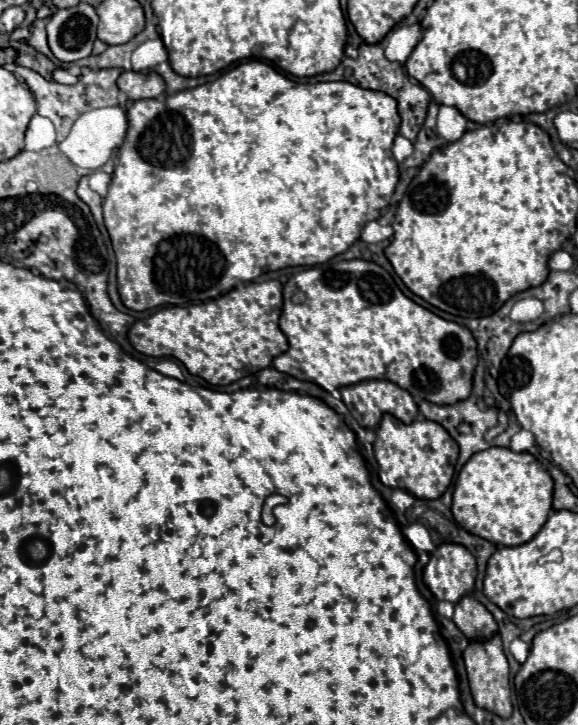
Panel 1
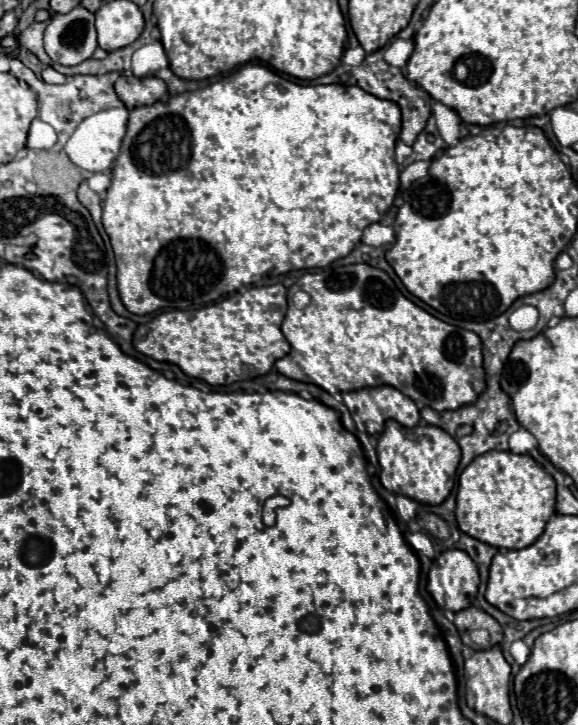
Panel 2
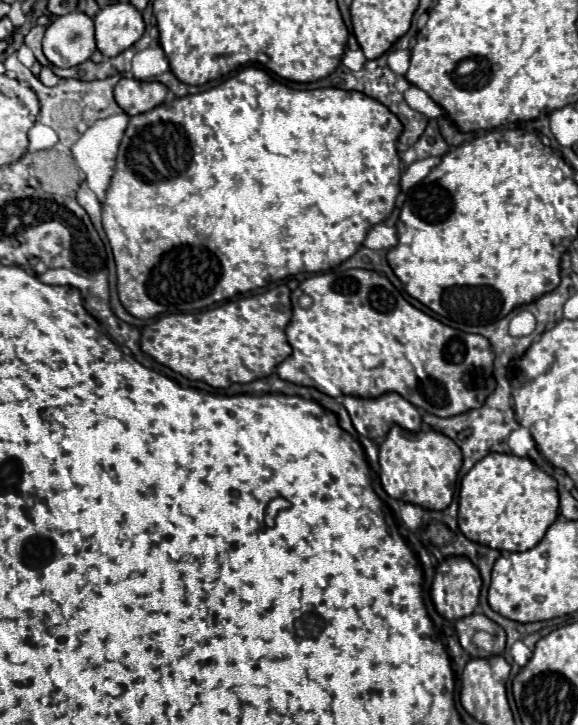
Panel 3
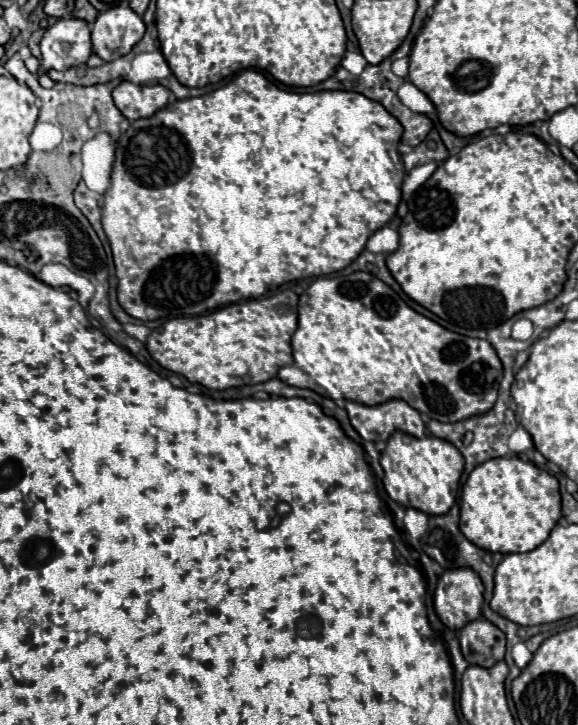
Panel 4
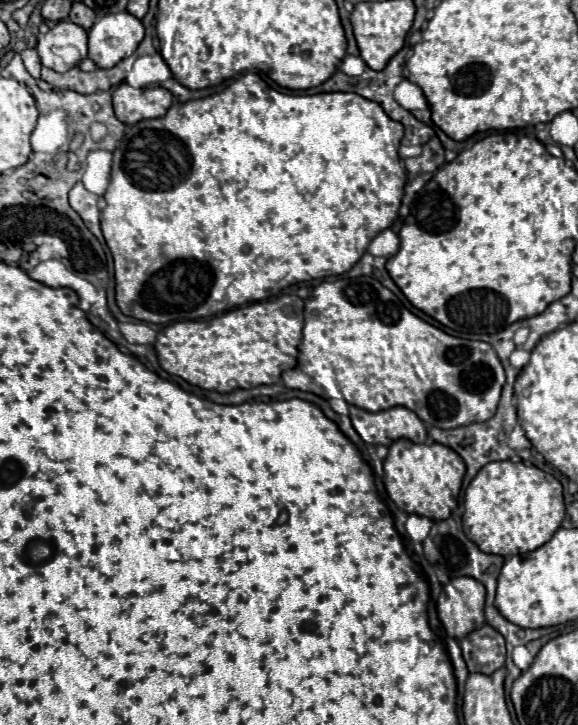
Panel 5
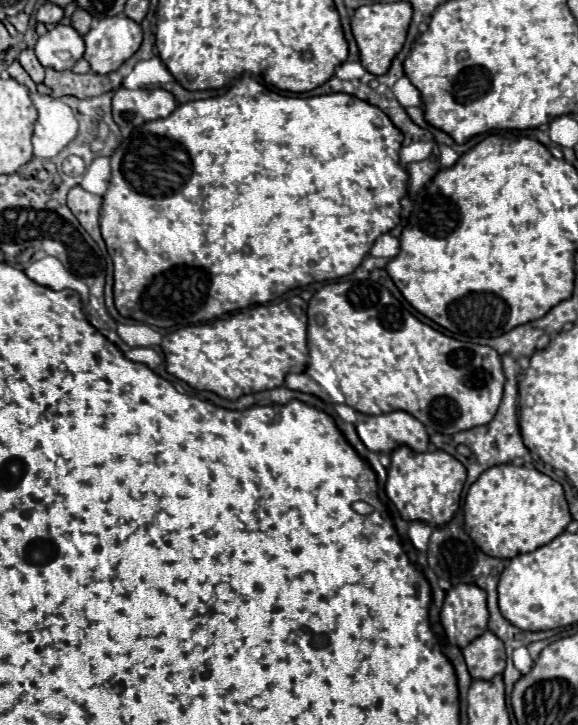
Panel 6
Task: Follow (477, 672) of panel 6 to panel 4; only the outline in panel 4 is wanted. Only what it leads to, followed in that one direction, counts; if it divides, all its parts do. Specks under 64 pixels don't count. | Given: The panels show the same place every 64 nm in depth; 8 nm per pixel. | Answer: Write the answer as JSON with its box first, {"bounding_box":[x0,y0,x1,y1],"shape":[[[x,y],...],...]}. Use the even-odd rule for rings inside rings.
{"bounding_box":[460,620,506,668],"shape":[[[472,620],[460,628],[460,646],[468,664],[480,664],[484,668],[494,666],[504,658],[506,636],[490,620]]]}

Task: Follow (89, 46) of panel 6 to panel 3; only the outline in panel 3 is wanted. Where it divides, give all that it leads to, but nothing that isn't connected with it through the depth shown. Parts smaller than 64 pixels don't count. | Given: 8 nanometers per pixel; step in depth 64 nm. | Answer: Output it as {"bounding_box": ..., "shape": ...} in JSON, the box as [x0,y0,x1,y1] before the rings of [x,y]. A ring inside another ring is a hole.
{"bounding_box":[96,2,144,56],"shape":[[[116,2],[102,8],[96,18],[96,44],[106,56],[118,56],[144,34],[142,14],[130,2]]]}

